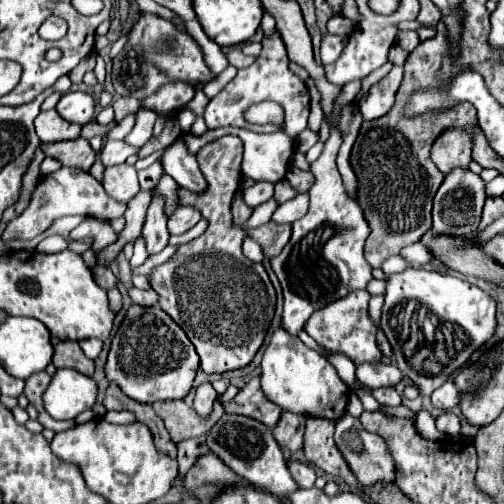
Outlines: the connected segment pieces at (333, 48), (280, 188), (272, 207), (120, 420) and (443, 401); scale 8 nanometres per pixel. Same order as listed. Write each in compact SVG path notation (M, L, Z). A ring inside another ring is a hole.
M325 35L323 41L321 41L321 53L319 53L319 57L321 57L321 65L329 65L329 63L333 63L333 61L341 55L345 43L347 43L347 37Z
M283 179L283 181L279 181L277 185L275 185L275 199L279 201L279 203L285 203L285 201L289 201L289 199L293 199L297 195L297 191Z
M269 199L269 201L265 201L265 203L257 205L257 207L253 209L251 219L245 223L245 229L247 229L247 227L251 229L251 227L259 227L259 225L269 223L269 221L271 221L271 217L273 217L273 213L277 211L277 207L279 207L279 203L277 203L275 199Z
M107 411L105 421L115 425L127 425L129 423L129 411Z
M447 381L439 389L433 391L431 393L431 403L433 403L433 407L439 407L441 411L455 409L457 403L459 403L459 393L457 393L453 381Z

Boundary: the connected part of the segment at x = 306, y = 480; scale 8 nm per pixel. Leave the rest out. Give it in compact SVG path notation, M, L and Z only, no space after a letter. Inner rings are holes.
M289 459L287 465L289 465L289 471L291 471L293 479L297 481L297 485L299 485L301 489L309 489L309 487L315 485L317 475L315 475L315 469L313 469L309 463L301 463L301 461L297 461L297 459Z

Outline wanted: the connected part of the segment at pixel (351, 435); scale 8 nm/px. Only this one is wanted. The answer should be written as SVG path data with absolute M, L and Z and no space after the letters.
M343 415L343 419L337 421L335 427L335 445L341 451L343 459L347 461L351 473L355 475L355 479L359 481L359 485L363 487L373 487L375 483L395 483L395 463L391 457L391 451L385 443L385 439L381 439L375 433L369 433L363 429L359 419L353 419L351 415Z

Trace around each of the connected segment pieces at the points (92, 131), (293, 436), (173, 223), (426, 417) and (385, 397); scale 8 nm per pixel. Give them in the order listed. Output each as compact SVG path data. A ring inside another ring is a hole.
M91 121L91 123L83 125L81 137L83 137L83 139L91 139L91 137L95 137L95 135L107 135L113 127L117 127L117 121L113 121L113 123L109 123L109 125L99 125L99 123Z
M283 413L277 427L273 429L275 441L285 449L287 453L295 453L303 447L303 433L305 433L305 415L295 413Z
M179 207L171 213L169 217L169 235L181 235L185 231L189 231L191 227L195 227L201 221L201 213L195 211L193 207Z
M427 411L417 413L417 431L427 439L441 439L443 437L439 433L439 429L435 427L435 419Z
M385 387L385 389L375 389L371 391L371 395L381 403L381 405L391 405L397 407L401 405L401 395L393 389L393 387Z

